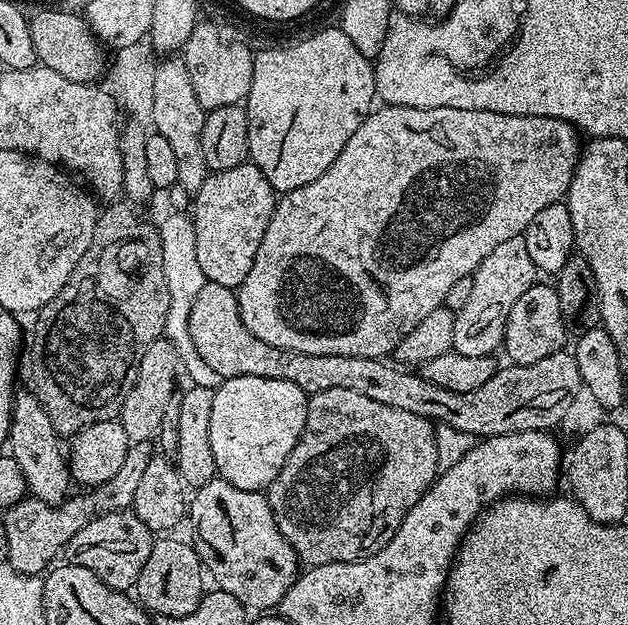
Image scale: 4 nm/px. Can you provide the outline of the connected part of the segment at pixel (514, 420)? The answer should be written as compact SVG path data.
M213 281L205 283L202 291L198 291L198 299L194 299L194 307L190 307L190 337L194 339L194 347L198 347L198 355L202 355L213 371L218 371L221 379L286 379L309 395L346 387L346 391L358 391L378 403L386 403L386 407L398 407L398 411L410 411L410 415L426 417L441 426L449 425L460 433L469 433L472 439L518 431L555 430L555 425L571 411L576 396L582 393L578 363L568 351L529 365L505 364L505 369L504 366L497 368L490 383L478 387L478 391L455 393L422 379L419 372L383 357L306 355L270 347L270 343L262 343L262 339L242 323L236 293Z

